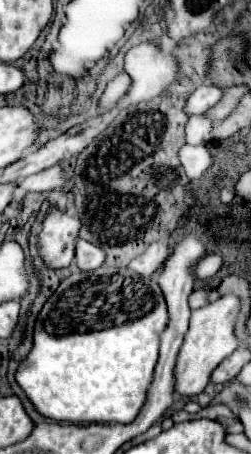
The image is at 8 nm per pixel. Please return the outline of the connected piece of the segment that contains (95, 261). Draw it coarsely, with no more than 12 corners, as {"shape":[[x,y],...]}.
{"shape":[[79,239],[75,259],[81,271],[105,265],[101,247]]}

